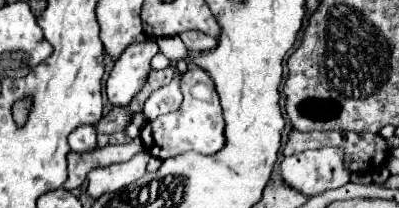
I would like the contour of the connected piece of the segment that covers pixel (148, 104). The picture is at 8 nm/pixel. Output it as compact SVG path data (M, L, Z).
M177 63L177 73L173 77L173 81L157 91L153 91L149 95L149 99L145 101L145 107L143 107L143 113L145 113L145 119L153 121L157 119L159 115L165 115L165 113L171 113L175 111L179 105L181 105L181 91L179 91L179 79L181 75L185 73L187 69L187 63Z

